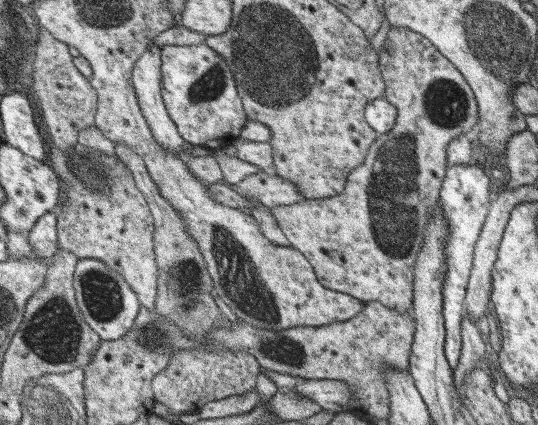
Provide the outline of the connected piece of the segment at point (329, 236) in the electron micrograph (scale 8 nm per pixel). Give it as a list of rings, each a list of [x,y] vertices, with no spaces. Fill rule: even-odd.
[[[390,25],[384,47],[385,49],[394,47],[396,53],[404,55],[402,59],[418,57],[420,61],[418,89],[404,87],[404,85],[412,85],[412,83],[404,83],[404,75],[388,77],[388,73],[381,71],[386,87],[383,98],[391,103],[396,111],[399,111],[398,117],[395,118],[395,125],[388,133],[380,134],[380,137],[371,143],[362,165],[351,171],[346,185],[338,195],[320,199],[303,198],[292,205],[266,209],[274,216],[289,245],[301,252],[307,260],[311,260],[318,280],[325,288],[355,296],[363,303],[378,301],[386,304],[387,307],[398,308],[399,311],[410,314],[414,297],[412,282],[415,259],[423,243],[424,223],[426,223],[424,211],[428,207],[430,212],[438,201],[438,191],[447,167],[447,146],[459,135],[470,135],[472,127],[479,121],[479,108],[471,86],[460,75],[455,64],[447,60],[424,36],[406,27]]]

